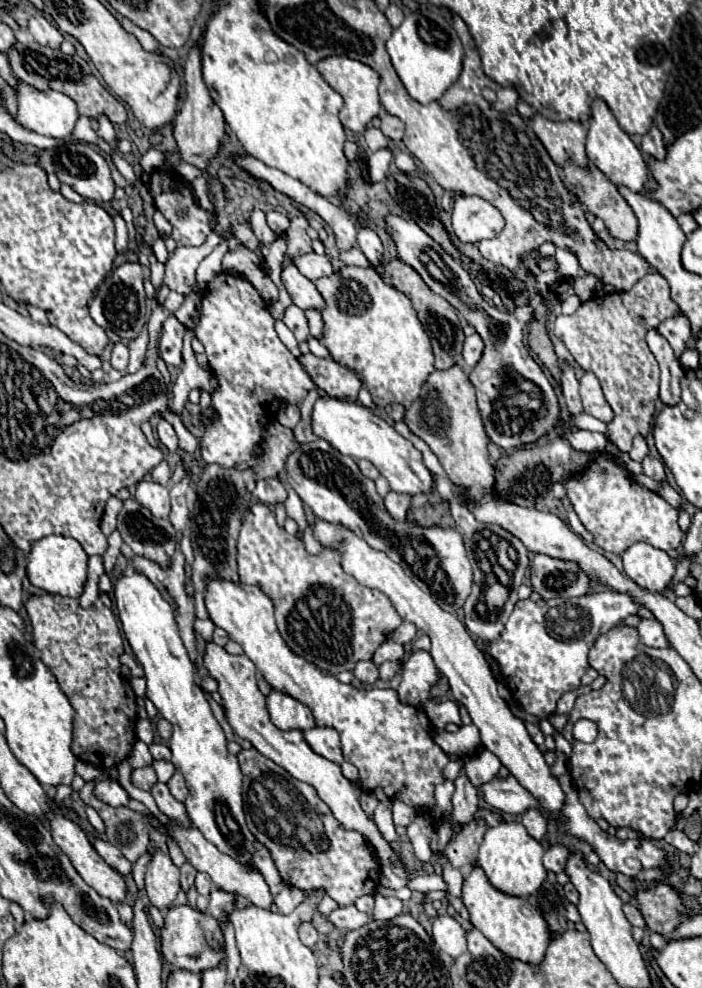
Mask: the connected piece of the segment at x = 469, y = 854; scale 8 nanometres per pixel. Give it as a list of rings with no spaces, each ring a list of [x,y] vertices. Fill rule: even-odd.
[[[473,820],[471,824],[467,824],[467,828],[463,828],[459,834],[455,834],[443,850],[449,864],[455,868],[473,864],[473,860],[477,856],[477,848],[483,842],[485,830],[487,830],[487,824],[483,820]]]

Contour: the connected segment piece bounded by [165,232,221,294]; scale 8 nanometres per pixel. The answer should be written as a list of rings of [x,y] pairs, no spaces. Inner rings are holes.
[[[211,232],[207,236],[207,242],[199,248],[185,248],[179,246],[175,254],[167,260],[165,264],[165,284],[179,292],[179,294],[189,294],[195,286],[195,272],[199,262],[221,242],[219,232]]]

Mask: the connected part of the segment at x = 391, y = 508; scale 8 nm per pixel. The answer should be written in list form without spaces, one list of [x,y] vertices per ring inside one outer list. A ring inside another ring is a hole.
[[[389,492],[387,498],[385,498],[385,508],[395,520],[405,520],[409,504],[411,504],[411,496],[407,496],[407,494]]]

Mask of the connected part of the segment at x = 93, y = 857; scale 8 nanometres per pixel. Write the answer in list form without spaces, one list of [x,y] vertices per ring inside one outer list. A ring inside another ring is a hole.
[[[55,814],[55,816],[49,820],[49,828],[51,828],[51,836],[53,836],[55,844],[57,844],[57,846],[61,848],[61,852],[73,862],[75,870],[79,872],[79,876],[81,876],[91,888],[95,888],[99,896],[105,896],[105,898],[109,898],[109,900],[113,900],[113,902],[121,902],[121,900],[125,898],[125,892],[127,892],[127,890],[125,890],[125,880],[123,880],[123,876],[121,876],[117,870],[113,870],[113,868],[95,852],[95,848],[91,846],[87,834],[81,830],[81,826],[79,826],[77,822],[69,820],[69,818],[63,816],[63,814]]]

